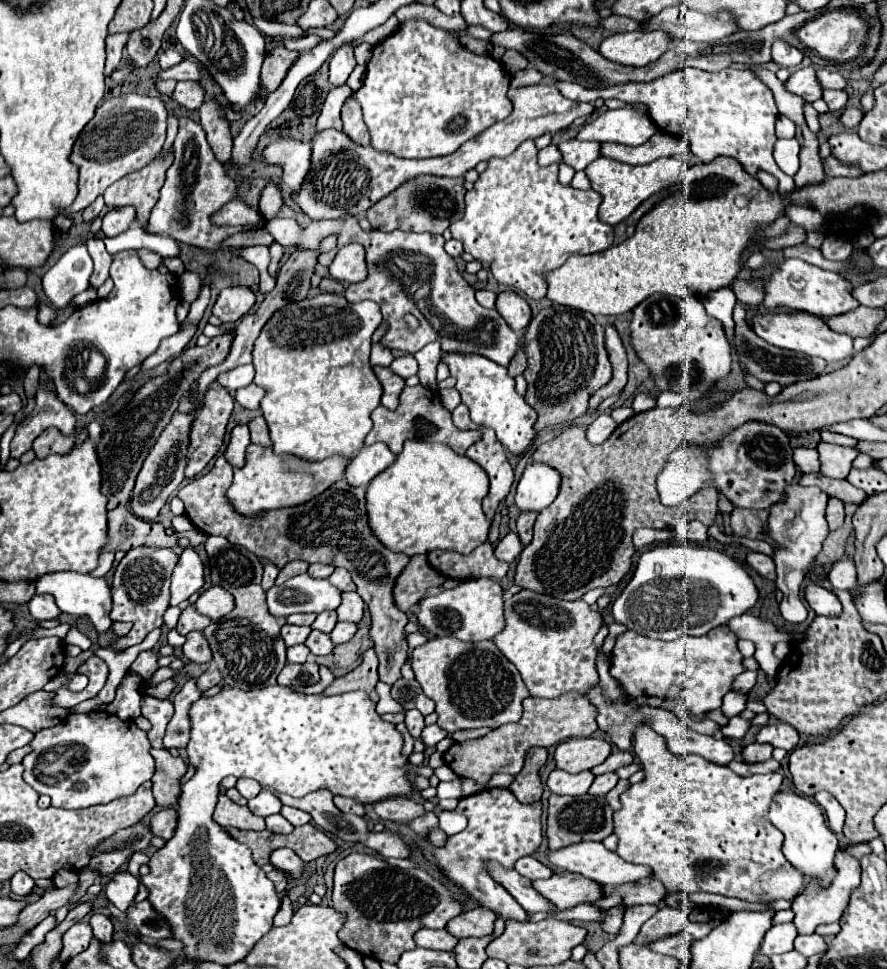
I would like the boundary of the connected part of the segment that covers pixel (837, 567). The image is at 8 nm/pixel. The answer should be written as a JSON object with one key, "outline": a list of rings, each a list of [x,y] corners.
{"outline":[[[842,555],[842,557],[834,563],[828,579],[830,579],[830,583],[832,583],[836,589],[846,589],[846,591],[848,591],[848,589],[854,589],[854,587],[856,587],[856,567],[854,567],[852,557]]]}

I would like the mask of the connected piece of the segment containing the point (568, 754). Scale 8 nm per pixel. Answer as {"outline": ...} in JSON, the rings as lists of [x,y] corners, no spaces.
{"outline":[[[568,739],[560,743],[554,751],[556,767],[568,773],[578,773],[584,769],[592,769],[598,763],[604,763],[612,753],[612,747],[604,739]]]}

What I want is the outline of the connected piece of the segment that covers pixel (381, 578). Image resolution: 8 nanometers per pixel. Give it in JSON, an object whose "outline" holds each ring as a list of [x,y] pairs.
{"outline":[[[224,457],[216,459],[216,465],[202,477],[188,481],[178,497],[186,505],[186,515],[206,535],[222,535],[232,545],[242,545],[254,555],[272,561],[278,569],[286,563],[302,559],[308,563],[328,563],[334,567],[346,567],[352,573],[354,583],[358,585],[358,593],[370,609],[372,629],[370,637],[374,639],[374,651],[380,659],[378,675],[380,681],[394,685],[402,675],[400,669],[408,659],[408,643],[404,625],[408,617],[394,605],[394,581],[402,573],[402,569],[410,563],[408,555],[398,555],[386,549],[370,531],[366,517],[366,501],[362,487],[350,487],[346,483],[344,491],[338,489],[338,483],[332,485],[326,493],[314,497],[312,501],[290,507],[268,511],[264,517],[246,519],[230,509],[224,493],[232,481],[232,467]]]}

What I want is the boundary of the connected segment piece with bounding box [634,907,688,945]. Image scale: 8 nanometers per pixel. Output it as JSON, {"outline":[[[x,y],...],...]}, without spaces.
{"outline":[[[662,907],[658,909],[656,915],[652,915],[640,929],[634,945],[644,945],[648,941],[660,939],[660,937],[668,937],[672,933],[680,933],[688,923],[686,913],[682,913],[680,909],[674,907]]]}

